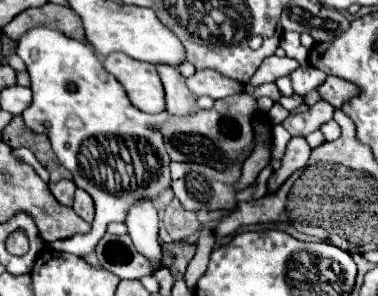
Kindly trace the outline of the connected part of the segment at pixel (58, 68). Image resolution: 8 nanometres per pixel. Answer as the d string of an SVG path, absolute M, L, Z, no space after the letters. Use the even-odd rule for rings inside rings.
M44 26L28 30L18 40L16 54L26 64L26 70L30 74L30 88L34 94L32 104L22 114L26 126L50 138L52 150L58 156L60 164L74 174L74 184L86 190L96 204L96 218L88 234L76 234L66 242L52 242L48 246L54 250L86 256L94 252L98 240L104 236L106 226L110 222L126 220L126 212L132 202L142 198L153 199L161 194L164 188L170 186L170 168L168 168L170 158L164 150L164 140L160 138L160 132L150 130L150 124L164 122L168 114L166 112L146 114L142 110L136 110L128 102L120 82L116 82L116 78L112 78L112 74L104 70L94 50L66 34L60 34L58 30L48 30ZM104 136L146 140L154 150L160 170L142 170L140 176L138 174L132 176L134 180L128 184L122 184L122 176L114 176L114 186L108 184L106 180L102 180L98 166L92 166L92 152L90 152L90 144Z

